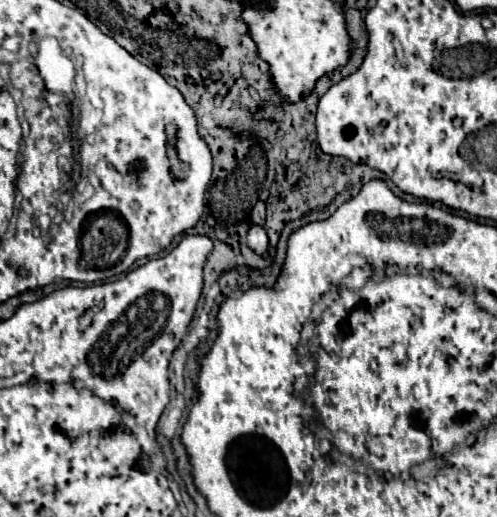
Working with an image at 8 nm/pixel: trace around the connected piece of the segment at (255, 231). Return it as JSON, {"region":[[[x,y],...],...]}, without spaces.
{"region":[[[252,224],[248,228],[248,236],[246,236],[246,242],[252,250],[256,250],[258,254],[266,254],[266,248],[268,248],[268,236],[264,232],[262,226],[258,224]]]}

